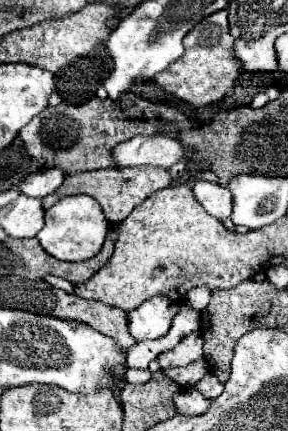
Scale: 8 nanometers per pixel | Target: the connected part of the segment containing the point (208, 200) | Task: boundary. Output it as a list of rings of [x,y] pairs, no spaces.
[[[197,181],[192,190],[196,200],[210,216],[218,220],[226,220],[230,216],[232,200],[228,188],[213,182]]]

